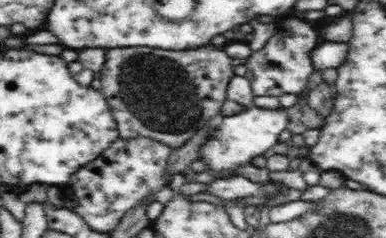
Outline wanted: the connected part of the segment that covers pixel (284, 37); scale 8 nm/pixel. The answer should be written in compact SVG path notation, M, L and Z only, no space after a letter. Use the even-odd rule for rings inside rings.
M297 18L285 20L279 24L277 34L265 44L265 48L253 52L248 57L246 67L247 76L255 96L281 96L282 94L299 94L313 74L312 50L319 44L317 30L301 22Z

